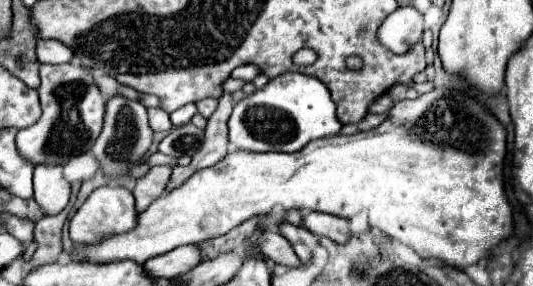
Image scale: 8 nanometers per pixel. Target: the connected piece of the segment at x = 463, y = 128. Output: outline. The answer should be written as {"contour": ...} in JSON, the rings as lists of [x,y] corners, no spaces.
{"contour":[[[441,86],[431,90],[429,94],[421,94],[413,100],[401,100],[397,102],[383,124],[379,124],[377,128],[365,130],[365,132],[357,132],[353,136],[331,136],[331,138],[321,138],[321,140],[313,140],[313,144],[307,144],[301,152],[293,152],[293,154],[279,154],[279,152],[267,152],[267,154],[257,154],[257,152],[235,152],[235,154],[227,154],[221,162],[217,162],[211,168],[199,170],[195,172],[185,184],[181,184],[179,188],[165,192],[163,196],[159,196],[145,212],[141,212],[137,216],[137,226],[125,234],[115,234],[109,238],[103,238],[97,244],[81,244],[75,246],[73,250],[73,260],[93,260],[93,264],[103,264],[105,260],[137,260],[137,264],[143,264],[145,260],[153,258],[153,256],[161,256],[167,254],[179,246],[185,244],[199,244],[203,240],[211,240],[217,236],[227,234],[229,230],[233,230],[235,226],[243,224],[245,220],[253,218],[253,216],[263,216],[269,214],[275,206],[283,206],[285,210],[297,208],[297,210],[315,210],[315,212],[325,212],[325,214],[333,214],[333,216],[341,216],[341,218],[353,218],[357,214],[365,214],[367,222],[371,228],[383,232],[389,238],[397,238],[401,244],[411,246],[423,260],[431,260],[437,258],[443,264],[449,264],[451,268],[463,270],[467,266],[473,266],[481,260],[487,260],[493,250],[507,238],[513,236],[515,232],[515,220],[513,220],[513,208],[507,200],[505,194],[505,178],[503,178],[503,166],[505,166],[505,154],[507,154],[507,130],[505,126],[493,116],[493,112],[483,106],[477,98],[467,96],[467,90],[459,90],[459,88],[449,88],[449,86]]]}

